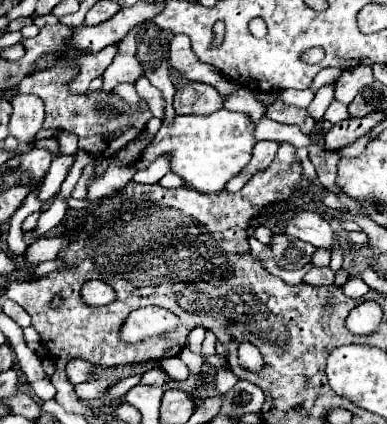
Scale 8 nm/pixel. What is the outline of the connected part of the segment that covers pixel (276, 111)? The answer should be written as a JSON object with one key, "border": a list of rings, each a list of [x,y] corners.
{"border":[[[277,98],[269,108],[267,108],[267,116],[275,122],[283,122],[283,124],[297,124],[305,134],[311,134],[315,128],[315,120],[307,114],[307,110],[297,108],[297,106],[289,106],[285,104],[281,98]]]}

